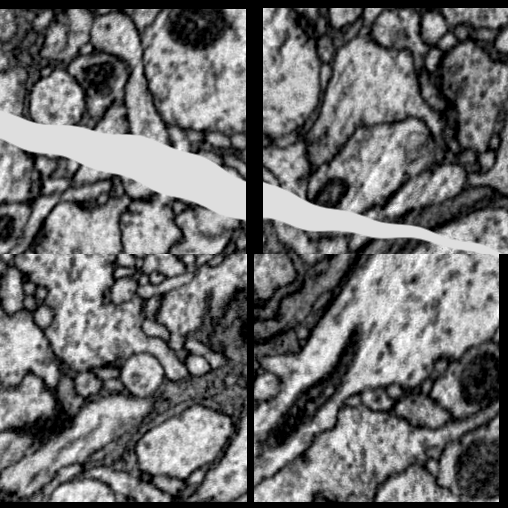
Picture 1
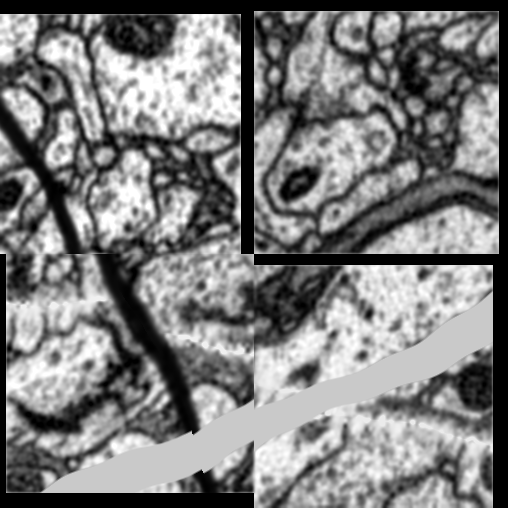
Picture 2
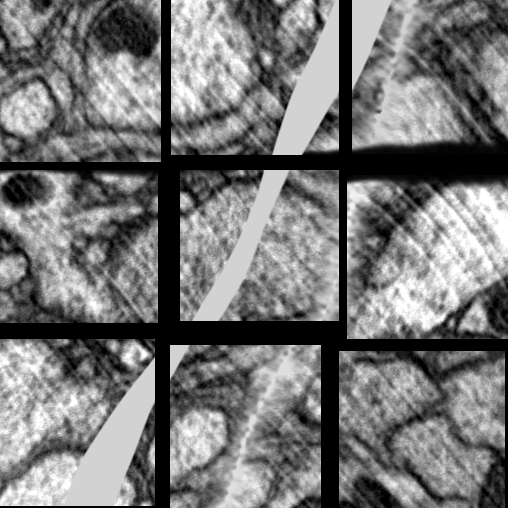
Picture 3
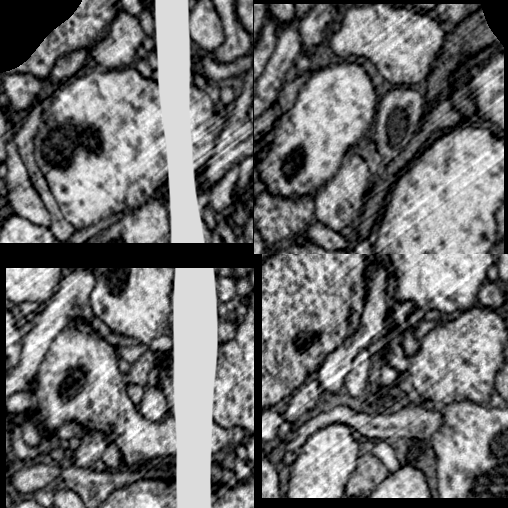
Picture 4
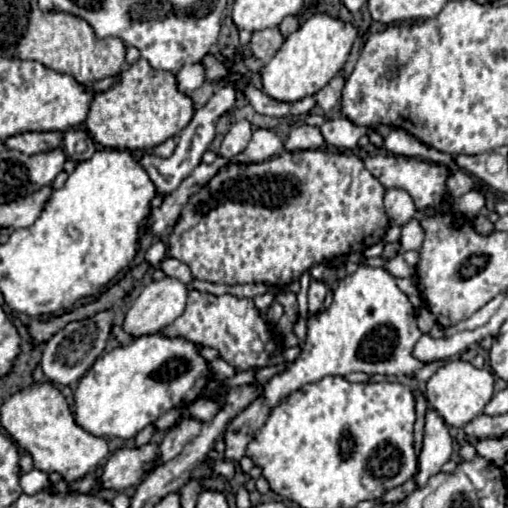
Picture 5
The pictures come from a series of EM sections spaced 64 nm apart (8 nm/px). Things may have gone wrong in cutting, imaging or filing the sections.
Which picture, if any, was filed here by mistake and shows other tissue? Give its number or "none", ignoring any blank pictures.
none

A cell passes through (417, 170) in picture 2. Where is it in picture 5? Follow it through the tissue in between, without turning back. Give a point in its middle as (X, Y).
(159, 303)

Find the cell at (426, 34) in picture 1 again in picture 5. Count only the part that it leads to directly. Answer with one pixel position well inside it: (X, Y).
(121, 503)

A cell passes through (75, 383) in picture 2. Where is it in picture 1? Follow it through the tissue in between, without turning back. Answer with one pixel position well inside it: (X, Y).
(23, 407)

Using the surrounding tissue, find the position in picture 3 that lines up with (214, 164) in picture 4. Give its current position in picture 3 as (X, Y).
(233, 118)

